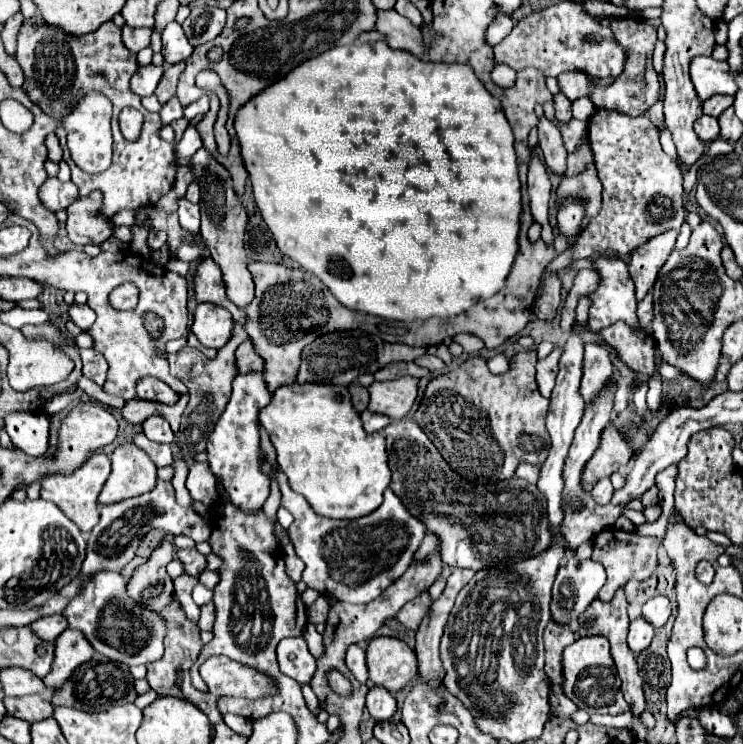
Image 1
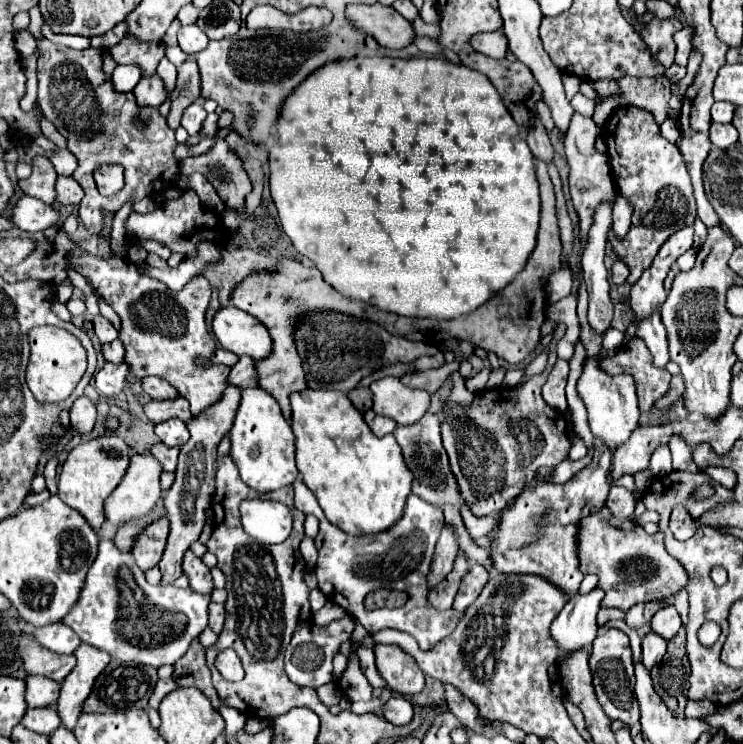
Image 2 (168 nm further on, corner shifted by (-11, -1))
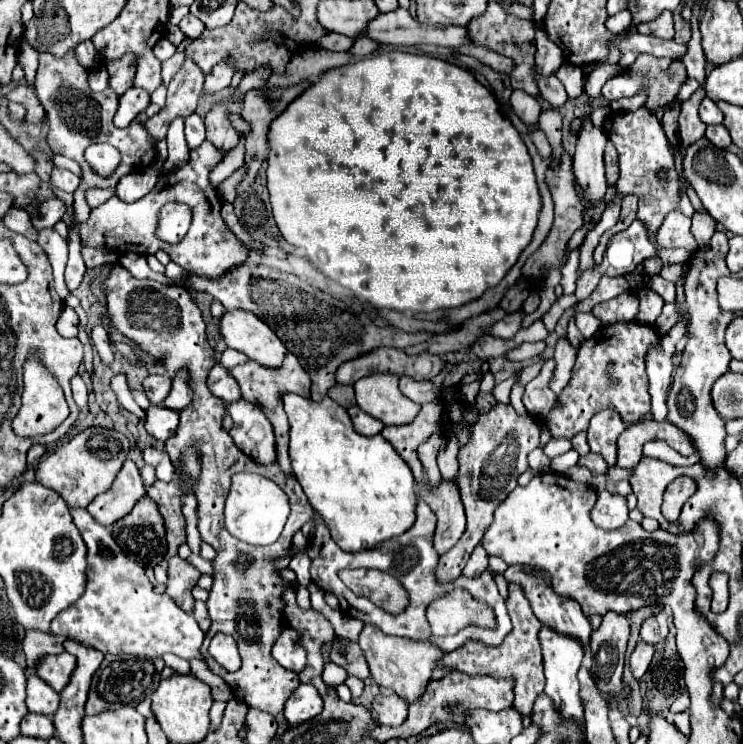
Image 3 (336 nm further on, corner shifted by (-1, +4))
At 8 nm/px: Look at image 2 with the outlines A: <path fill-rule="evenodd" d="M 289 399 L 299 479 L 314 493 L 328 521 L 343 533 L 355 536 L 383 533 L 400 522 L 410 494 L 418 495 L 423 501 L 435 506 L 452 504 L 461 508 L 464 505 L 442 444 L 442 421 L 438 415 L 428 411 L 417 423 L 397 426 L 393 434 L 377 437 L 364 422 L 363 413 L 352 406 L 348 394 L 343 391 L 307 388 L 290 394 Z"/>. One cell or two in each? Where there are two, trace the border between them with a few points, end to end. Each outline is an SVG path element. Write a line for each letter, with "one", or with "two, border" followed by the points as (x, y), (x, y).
A: two, border (393, 434), (401, 448), (403, 461), (413, 475), (411, 484), (413, 493)

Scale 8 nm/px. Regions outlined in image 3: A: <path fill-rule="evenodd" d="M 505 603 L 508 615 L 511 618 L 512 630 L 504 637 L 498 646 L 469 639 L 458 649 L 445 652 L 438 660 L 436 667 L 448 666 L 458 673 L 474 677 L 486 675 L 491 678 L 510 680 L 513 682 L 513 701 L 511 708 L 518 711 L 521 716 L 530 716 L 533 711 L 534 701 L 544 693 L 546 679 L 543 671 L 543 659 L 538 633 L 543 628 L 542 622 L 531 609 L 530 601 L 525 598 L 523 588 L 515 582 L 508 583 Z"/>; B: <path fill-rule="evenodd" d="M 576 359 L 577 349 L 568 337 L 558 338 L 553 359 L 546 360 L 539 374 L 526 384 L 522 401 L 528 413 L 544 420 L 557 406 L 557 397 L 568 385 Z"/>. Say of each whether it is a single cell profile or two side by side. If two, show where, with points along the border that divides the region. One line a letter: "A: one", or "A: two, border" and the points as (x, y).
A: one
B: two, border (554, 359), (554, 371), (548, 384), (556, 397)

